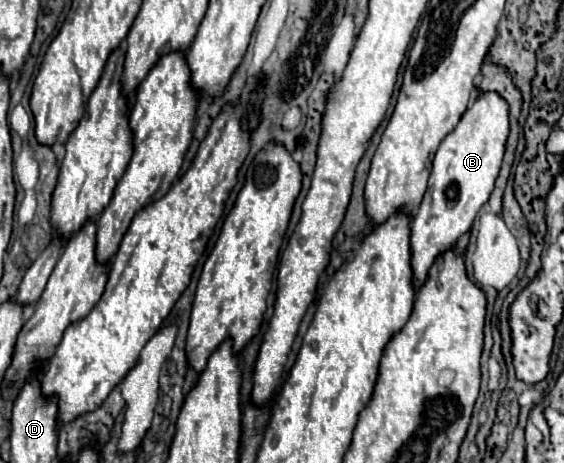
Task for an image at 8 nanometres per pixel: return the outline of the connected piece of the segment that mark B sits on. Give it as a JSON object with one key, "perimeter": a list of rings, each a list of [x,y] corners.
{"perimeter":[[[485,92],[471,102],[457,128],[441,142],[433,160],[427,192],[411,222],[411,270],[415,290],[427,280],[435,258],[457,244],[471,228],[481,206],[489,200],[509,136],[507,110],[509,108],[499,94]]]}

